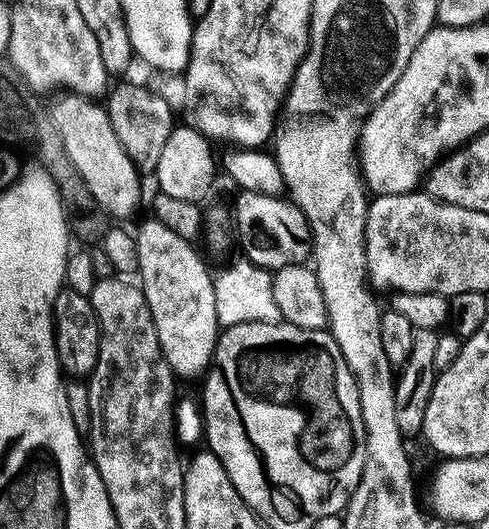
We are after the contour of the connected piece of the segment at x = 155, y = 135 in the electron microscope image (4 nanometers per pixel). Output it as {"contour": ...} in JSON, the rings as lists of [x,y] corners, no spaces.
{"contour":[[[124,82],[116,91],[114,90],[107,95],[109,98],[108,102],[106,101],[110,128],[114,128],[118,144],[122,144],[126,156],[130,156],[131,162],[141,175],[153,175],[158,159],[162,156],[162,148],[166,145],[166,136],[170,136],[174,125],[172,110],[168,107],[166,99],[150,94],[144,87],[135,86],[132,82]]]}

